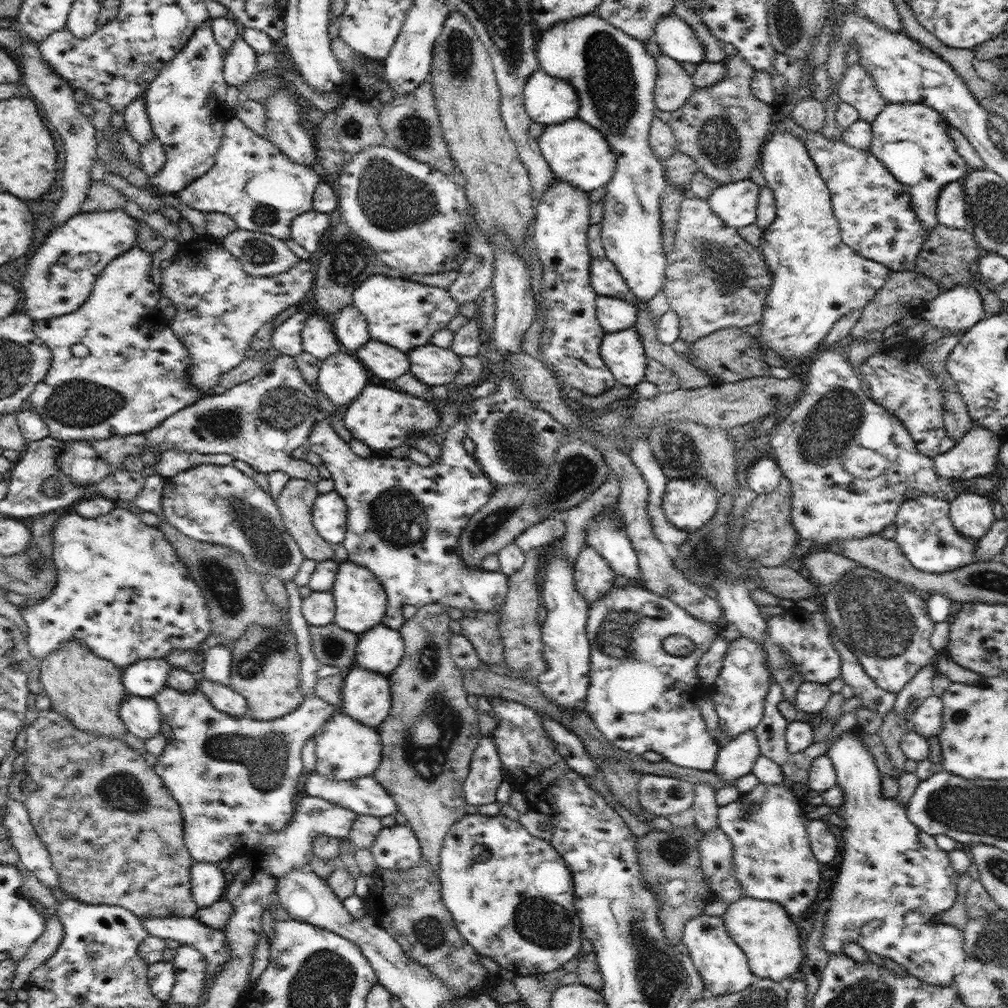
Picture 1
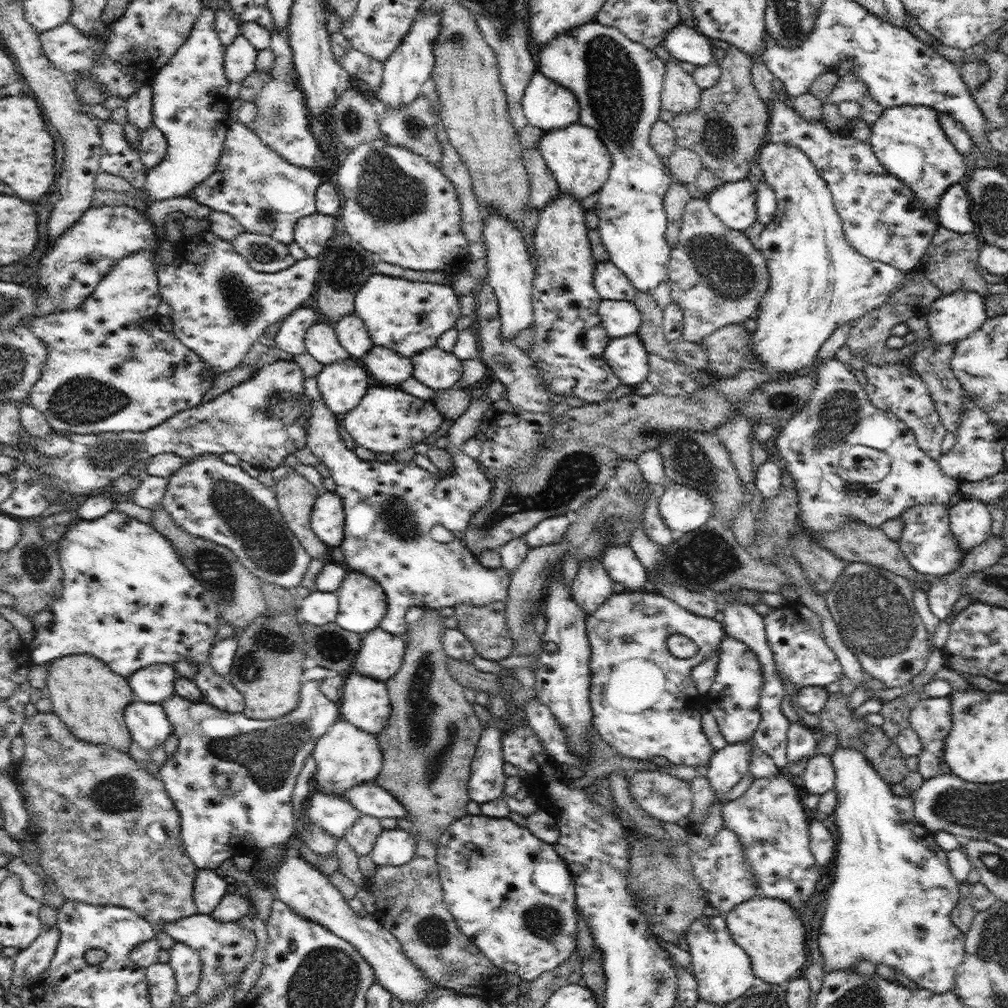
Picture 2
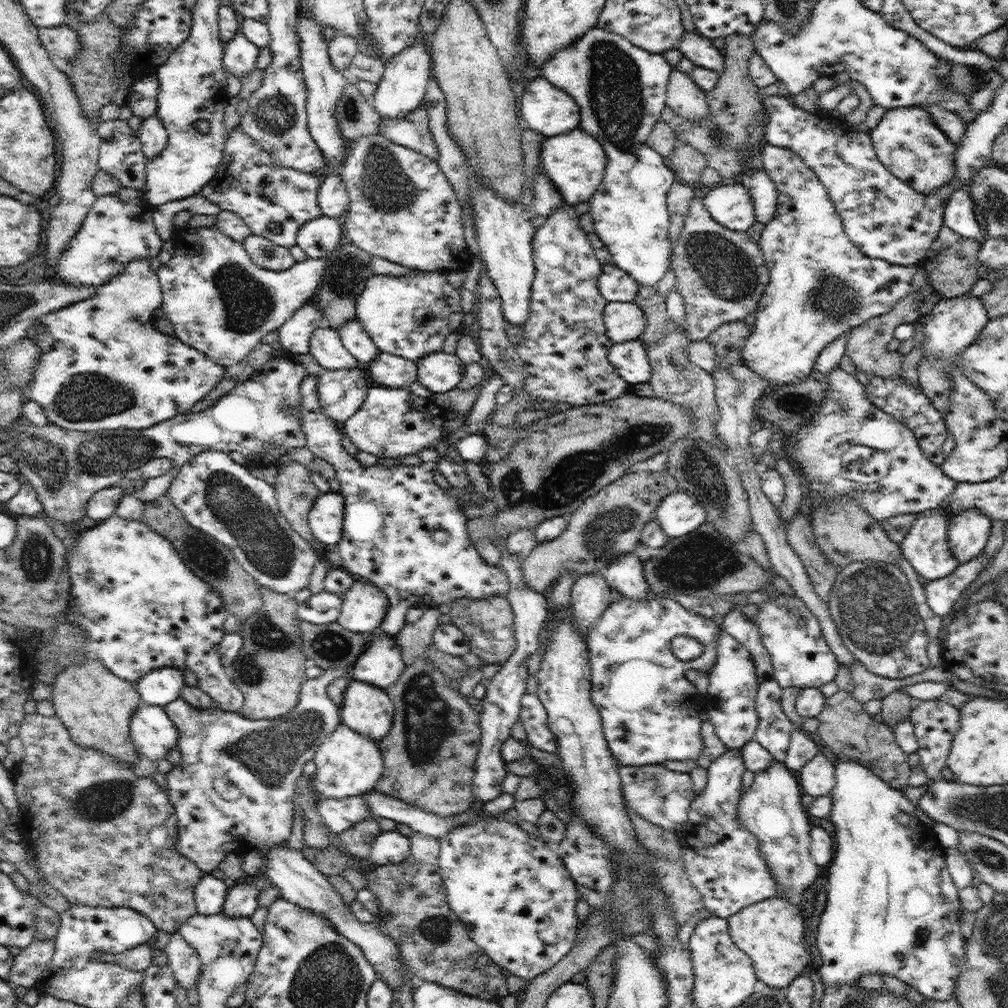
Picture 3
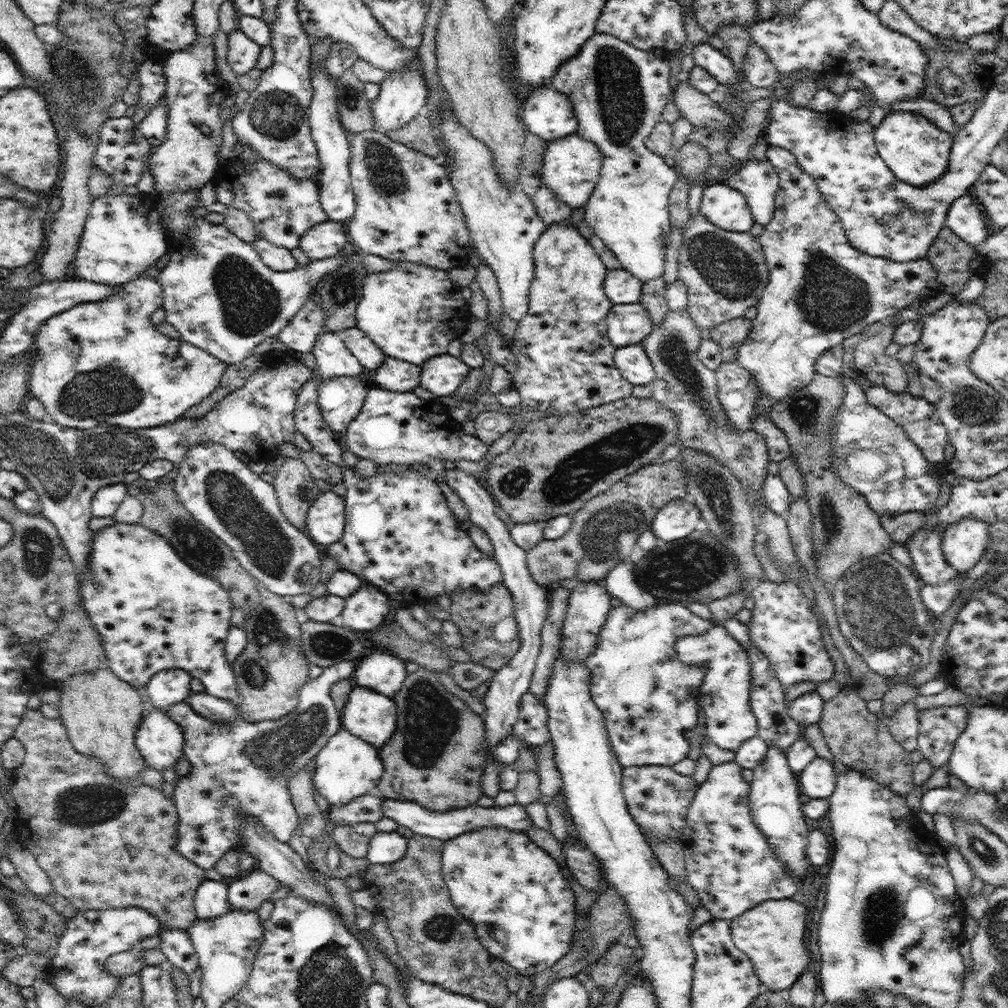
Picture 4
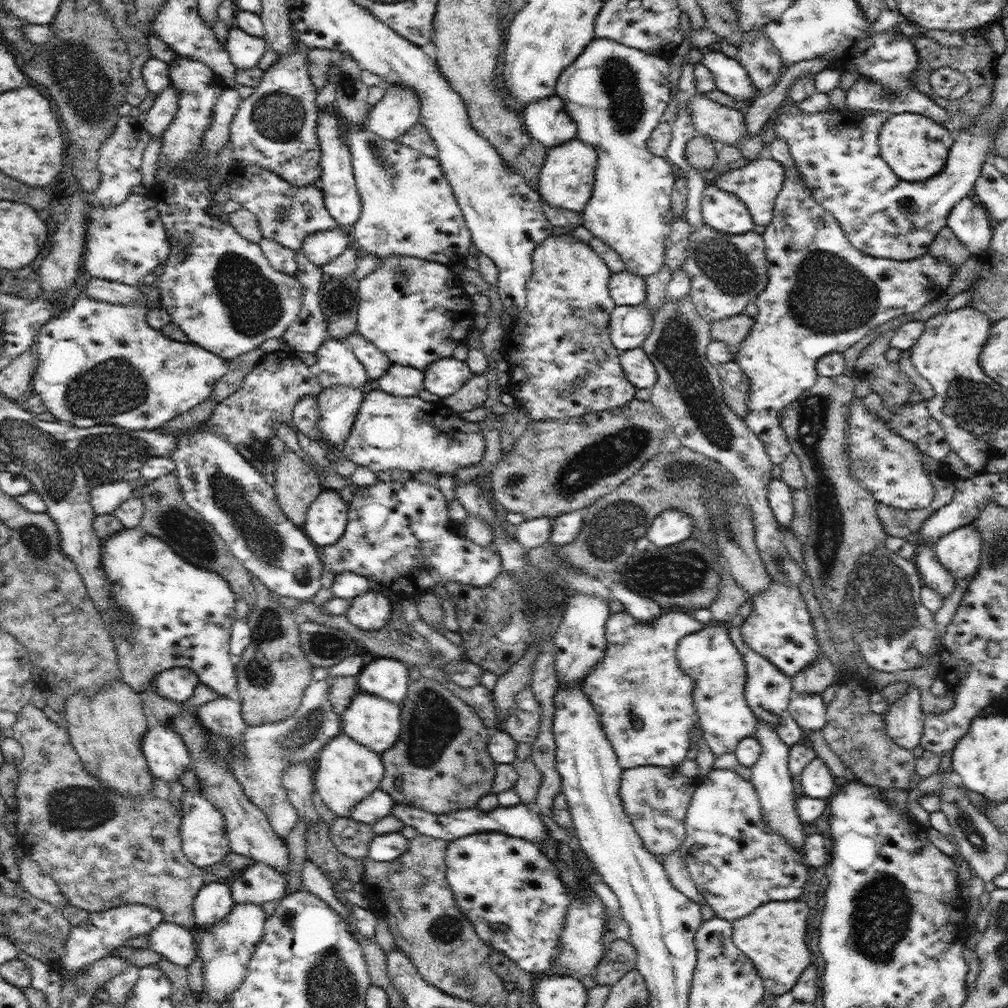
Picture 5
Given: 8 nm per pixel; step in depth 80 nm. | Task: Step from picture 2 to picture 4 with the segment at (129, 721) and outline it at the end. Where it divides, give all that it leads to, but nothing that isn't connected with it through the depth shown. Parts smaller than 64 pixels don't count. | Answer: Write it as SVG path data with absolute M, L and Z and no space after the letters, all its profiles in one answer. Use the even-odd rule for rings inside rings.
M162 710L143 716L135 734L135 743L147 765L164 772L184 758L182 728Z

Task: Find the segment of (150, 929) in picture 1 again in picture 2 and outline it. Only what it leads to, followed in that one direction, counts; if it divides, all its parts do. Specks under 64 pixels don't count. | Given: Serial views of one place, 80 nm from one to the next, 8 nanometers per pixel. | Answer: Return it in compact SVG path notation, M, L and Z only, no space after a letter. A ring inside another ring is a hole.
M198 912L195 915L165 924L155 934L160 932L169 935L176 942L182 942L188 947L195 949L200 955L202 970L196 992L199 995L199 1007L206 1006L209 1002L212 1002L215 996L219 994L219 990L222 990L225 986L240 980L245 968L250 966L250 963L253 961L254 951L256 951L256 934L254 934L253 930L246 930L246 927L239 925L236 921L222 922L212 915L200 914Z

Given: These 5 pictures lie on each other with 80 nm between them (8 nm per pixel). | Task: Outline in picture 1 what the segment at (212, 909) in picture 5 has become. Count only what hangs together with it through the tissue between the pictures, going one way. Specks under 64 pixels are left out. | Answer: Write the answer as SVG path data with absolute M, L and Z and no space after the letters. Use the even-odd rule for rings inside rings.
M193 862L190 867L191 897L199 908L206 908L224 898L226 878L215 863Z

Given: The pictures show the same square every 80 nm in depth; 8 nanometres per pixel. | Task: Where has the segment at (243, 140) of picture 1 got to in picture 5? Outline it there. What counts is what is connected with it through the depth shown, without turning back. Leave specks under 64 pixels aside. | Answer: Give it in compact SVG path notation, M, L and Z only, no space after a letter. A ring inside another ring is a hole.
M256 164L234 167L233 178L230 181L229 199L239 202L242 207L258 217L264 238L275 240L290 250L300 250L304 239L313 232L344 228L328 212L323 192L316 186L295 186L280 178L273 170ZM282 211L286 211L287 216L281 216Z

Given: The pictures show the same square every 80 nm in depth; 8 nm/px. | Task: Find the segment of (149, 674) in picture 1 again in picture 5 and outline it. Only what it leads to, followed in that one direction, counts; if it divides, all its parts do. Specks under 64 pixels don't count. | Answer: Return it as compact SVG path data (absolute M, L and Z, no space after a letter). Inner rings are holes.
M172 667L159 672L154 677L158 685L157 691L167 699L177 703L187 703L194 696L200 679L191 669L186 667Z

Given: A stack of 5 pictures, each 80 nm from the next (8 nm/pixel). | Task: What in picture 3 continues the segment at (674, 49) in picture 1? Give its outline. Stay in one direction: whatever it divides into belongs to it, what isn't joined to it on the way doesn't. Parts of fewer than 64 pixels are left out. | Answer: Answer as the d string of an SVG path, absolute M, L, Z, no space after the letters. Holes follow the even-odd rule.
M685 31L682 40L675 46L684 57L691 60L696 67L704 67L721 73L725 67L725 60L722 58L722 51L708 38L700 33Z

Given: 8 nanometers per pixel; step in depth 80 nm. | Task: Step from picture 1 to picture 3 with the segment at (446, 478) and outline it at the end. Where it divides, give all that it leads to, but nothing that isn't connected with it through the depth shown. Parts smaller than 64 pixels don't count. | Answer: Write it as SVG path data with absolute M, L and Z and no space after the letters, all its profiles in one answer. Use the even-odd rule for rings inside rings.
M494 373L490 378L490 381L482 386L480 390L480 395L476 399L476 403L472 407L470 416L468 420L463 424L468 426L468 430L471 433L476 433L482 430L486 425L486 417L492 411L494 411L498 405L496 402L496 393L502 388L505 384L501 376ZM308 375L302 380L300 386L301 405L301 429L304 431L307 446L319 459L330 463L336 472L340 482L340 494L344 501L343 533L337 542L338 552L342 556L341 567L357 578L367 579L373 582L386 594L389 609L384 617L379 630L384 630L392 636L397 635L405 625L406 612L410 608L425 609L439 607L441 604L450 604L462 598L472 600L484 600L486 596L507 596L509 589L508 577L504 569L498 564L488 564L477 551L467 531L467 518L462 509L462 502L468 502L469 496L476 491L490 492L489 479L486 466L464 461L468 479L471 484L467 488L442 489L434 481L434 469L438 454L435 450L424 450L420 456L424 463L420 466L405 466L400 464L393 468L383 468L379 464L370 467L362 467L356 457L352 457L342 444L343 432L338 424L331 420L320 405L318 397L318 377ZM434 530L444 530L448 534L448 540L437 542L434 539Z

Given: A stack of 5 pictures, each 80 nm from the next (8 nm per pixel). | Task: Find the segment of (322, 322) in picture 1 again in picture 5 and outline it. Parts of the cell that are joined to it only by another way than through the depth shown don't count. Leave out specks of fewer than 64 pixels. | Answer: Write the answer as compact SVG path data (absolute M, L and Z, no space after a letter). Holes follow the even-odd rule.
M341 339L324 340L315 358L316 375L324 389L338 386L361 389L369 380L364 366Z

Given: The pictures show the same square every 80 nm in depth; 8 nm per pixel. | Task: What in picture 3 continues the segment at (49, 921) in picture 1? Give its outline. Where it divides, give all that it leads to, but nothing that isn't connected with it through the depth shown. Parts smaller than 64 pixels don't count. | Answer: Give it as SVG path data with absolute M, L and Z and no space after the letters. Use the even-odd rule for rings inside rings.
M54 939L34 941L26 949L22 949L11 966L8 980L10 984L20 984L26 988L34 986L49 968L54 952Z

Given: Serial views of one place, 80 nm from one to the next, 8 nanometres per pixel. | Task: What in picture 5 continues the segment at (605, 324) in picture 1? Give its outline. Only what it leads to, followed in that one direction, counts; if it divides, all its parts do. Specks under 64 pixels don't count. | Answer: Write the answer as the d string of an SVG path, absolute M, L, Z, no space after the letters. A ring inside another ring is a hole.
M618 306L610 315L610 339L619 351L641 348L653 330L653 312L648 306Z

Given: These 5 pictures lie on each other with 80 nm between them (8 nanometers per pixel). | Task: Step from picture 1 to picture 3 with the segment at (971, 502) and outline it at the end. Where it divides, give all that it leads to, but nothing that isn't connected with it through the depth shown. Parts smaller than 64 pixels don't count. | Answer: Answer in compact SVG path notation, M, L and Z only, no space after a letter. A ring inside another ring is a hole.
M979 508L963 510L948 519L947 548L959 564L983 552L990 538L991 520Z

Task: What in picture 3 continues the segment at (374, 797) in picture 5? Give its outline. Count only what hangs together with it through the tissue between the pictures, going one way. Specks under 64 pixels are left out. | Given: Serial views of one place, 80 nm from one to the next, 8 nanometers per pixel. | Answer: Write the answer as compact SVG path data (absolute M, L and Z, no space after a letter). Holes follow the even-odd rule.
M320 796L316 806L318 814L324 819L324 824L332 834L340 835L354 824L366 819L377 819L370 814L366 798L361 796L349 797L346 799L334 799Z

